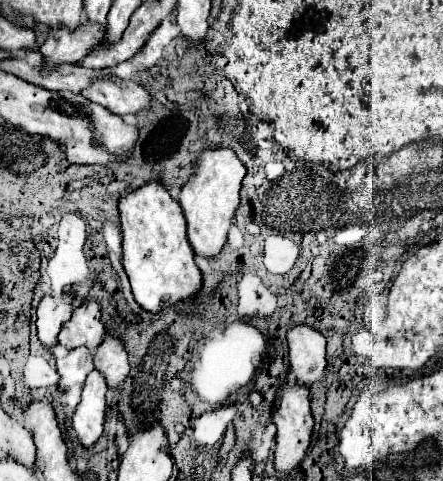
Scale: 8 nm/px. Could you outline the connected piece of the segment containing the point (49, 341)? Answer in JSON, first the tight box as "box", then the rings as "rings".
{"box":[36,292,76,348],"rings":[[[66,292],[66,294],[60,294],[60,296],[46,294],[40,300],[36,326],[38,326],[38,338],[42,340],[44,346],[54,348],[56,336],[58,336],[62,324],[66,320],[70,320],[70,316],[72,316],[74,298],[76,298],[76,292]]]}

